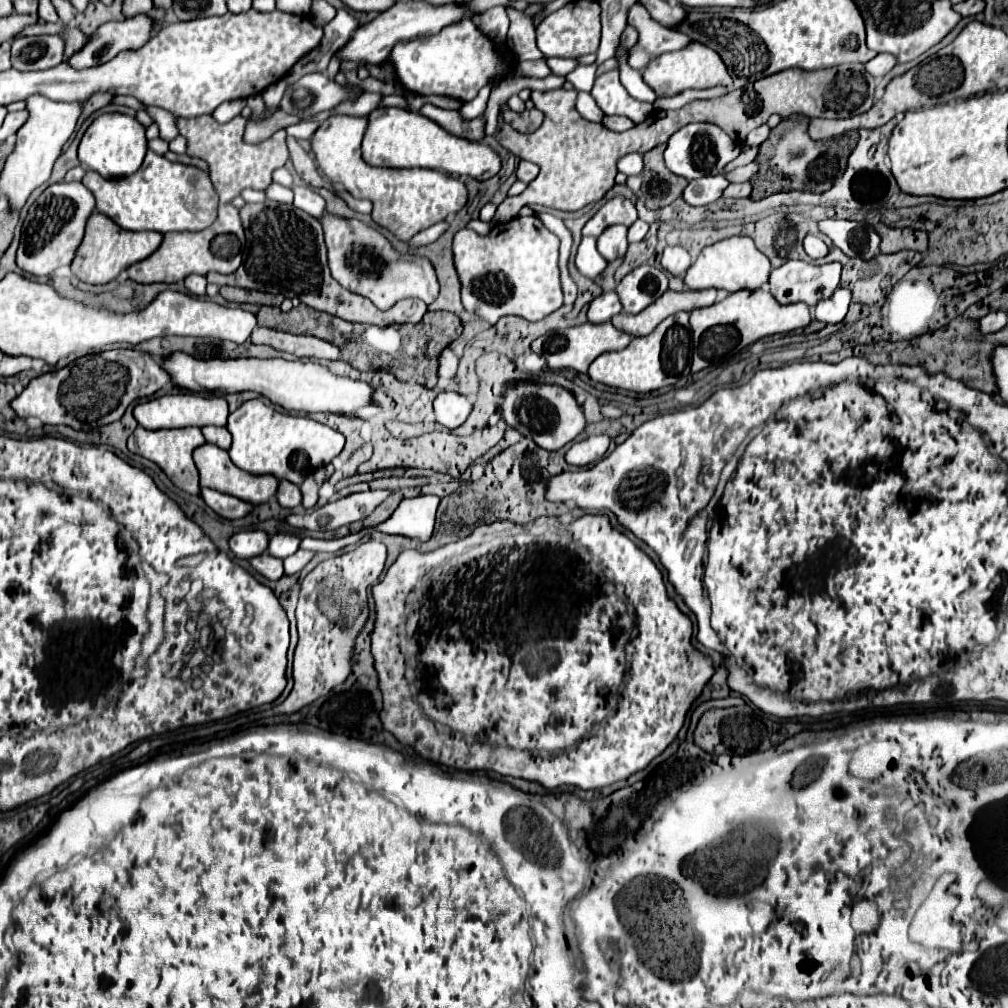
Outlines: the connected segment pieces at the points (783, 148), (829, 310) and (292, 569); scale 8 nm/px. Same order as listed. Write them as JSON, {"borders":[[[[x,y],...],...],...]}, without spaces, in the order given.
{"borders":[[[[791,115],[791,117],[783,119],[775,129],[771,129],[769,137],[759,145],[759,155],[755,159],[759,163],[759,171],[749,179],[749,183],[753,185],[751,199],[767,197],[767,195],[779,193],[779,191],[793,191],[793,189],[823,193],[823,191],[831,189],[833,181],[845,171],[847,157],[853,151],[853,147],[857,145],[859,135],[855,131],[851,131],[851,133],[839,135],[835,139],[813,141],[807,137],[807,133],[803,133],[805,121],[807,121],[807,117],[803,117],[803,115]]],[[[837,289],[827,301],[821,301],[815,309],[817,321],[823,323],[839,323],[845,319],[847,309],[851,303],[851,291],[849,289]]],[[[299,549],[297,553],[293,553],[291,557],[285,559],[285,575],[295,575],[297,571],[301,571],[313,557],[315,553],[313,551],[305,551],[305,549]]]]}

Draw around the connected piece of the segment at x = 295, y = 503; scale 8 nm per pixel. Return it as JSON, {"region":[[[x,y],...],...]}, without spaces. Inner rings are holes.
{"region":[[[281,481],[279,483],[279,489],[277,489],[277,501],[281,507],[287,507],[287,509],[295,509],[301,505],[301,491],[295,483],[291,481]]]}

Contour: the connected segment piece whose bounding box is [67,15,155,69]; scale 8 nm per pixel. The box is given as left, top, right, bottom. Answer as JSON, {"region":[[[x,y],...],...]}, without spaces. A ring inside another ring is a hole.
{"region":[[[135,15],[125,21],[111,21],[101,25],[87,41],[87,45],[75,53],[67,63],[75,69],[95,67],[113,59],[119,51],[137,49],[151,39],[155,21],[151,15]]]}

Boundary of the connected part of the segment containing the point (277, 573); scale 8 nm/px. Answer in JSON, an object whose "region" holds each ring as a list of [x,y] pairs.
{"region":[[[263,553],[263,555],[257,555],[251,559],[251,565],[257,573],[261,573],[265,579],[271,579],[271,581],[277,581],[283,577],[283,561],[277,559],[277,557],[271,557],[269,553]]]}

